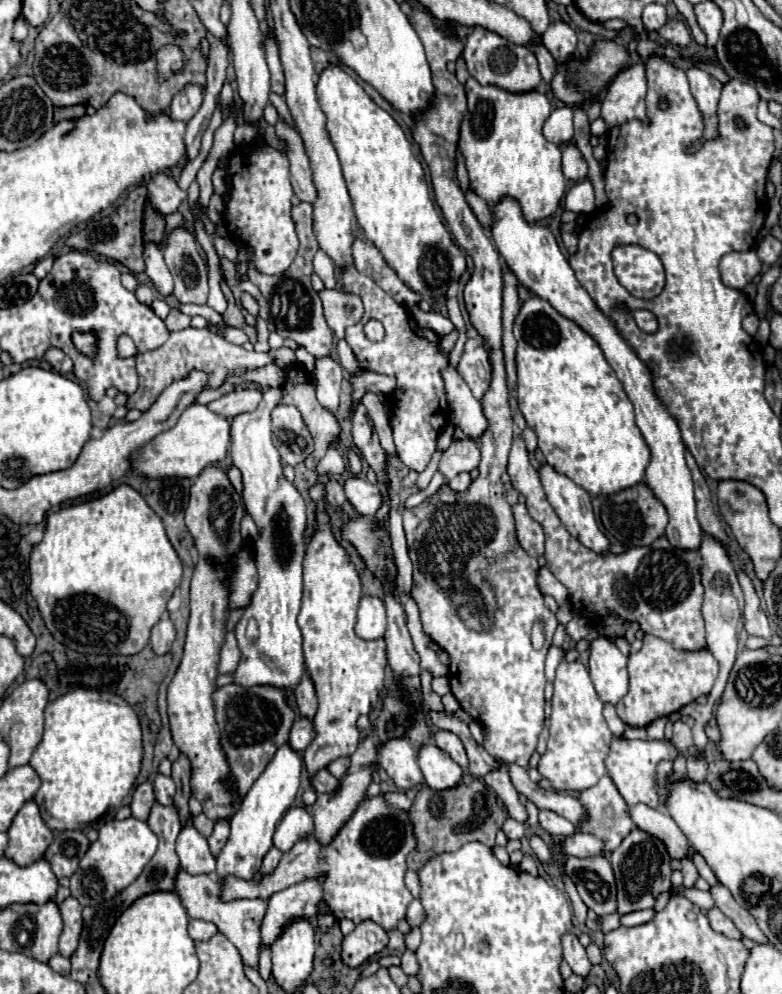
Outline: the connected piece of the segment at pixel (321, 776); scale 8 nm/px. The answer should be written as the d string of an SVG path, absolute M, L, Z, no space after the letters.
M324 769L312 777L312 787L316 789L316 793L332 793L338 787L338 779L334 775L330 775L330 771Z

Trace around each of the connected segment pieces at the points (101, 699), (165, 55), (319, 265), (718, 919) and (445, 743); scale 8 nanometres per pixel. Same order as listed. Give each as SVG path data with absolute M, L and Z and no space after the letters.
M76 689L48 703L44 719L44 739L34 749L34 755L30 759L30 767L38 773L42 781L40 789L34 795L34 801L40 807L42 821L50 829L82 829L84 825L80 823L92 823L108 809L120 807L122 799L130 793L144 755L140 721L132 707L120 695L100 693L92 689Z
M164 45L160 51L158 51L158 75L162 79L166 79L168 75L180 71L180 67L184 65L184 55L178 47L172 47L172 45Z
M318 251L314 257L314 273L324 281L326 289L336 287L336 273L334 273L334 263L324 255L324 251Z
M712 907L710 911L706 911L706 917L708 917L710 927L712 927L714 931L724 933L724 935L728 935L728 937L732 937L732 939L740 939L740 937L742 937L740 931L736 929L736 925L734 925L718 907Z
M436 731L434 743L436 743L442 751L446 751L462 769L468 767L468 757L466 757L464 745L462 745L462 741L460 741L458 735L454 735L452 731Z

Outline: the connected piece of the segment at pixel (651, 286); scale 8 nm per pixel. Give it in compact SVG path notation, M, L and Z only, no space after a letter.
M618 245L612 249L614 275L630 295L654 299L662 293L666 275L660 257L640 245Z

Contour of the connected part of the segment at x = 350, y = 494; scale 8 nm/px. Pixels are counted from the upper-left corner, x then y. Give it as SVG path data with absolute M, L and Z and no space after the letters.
M350 477L344 483L344 491L346 491L348 501L354 505L354 509L366 517L376 515L376 511L384 503L382 489L378 485L368 483L366 479L360 479L360 477Z

